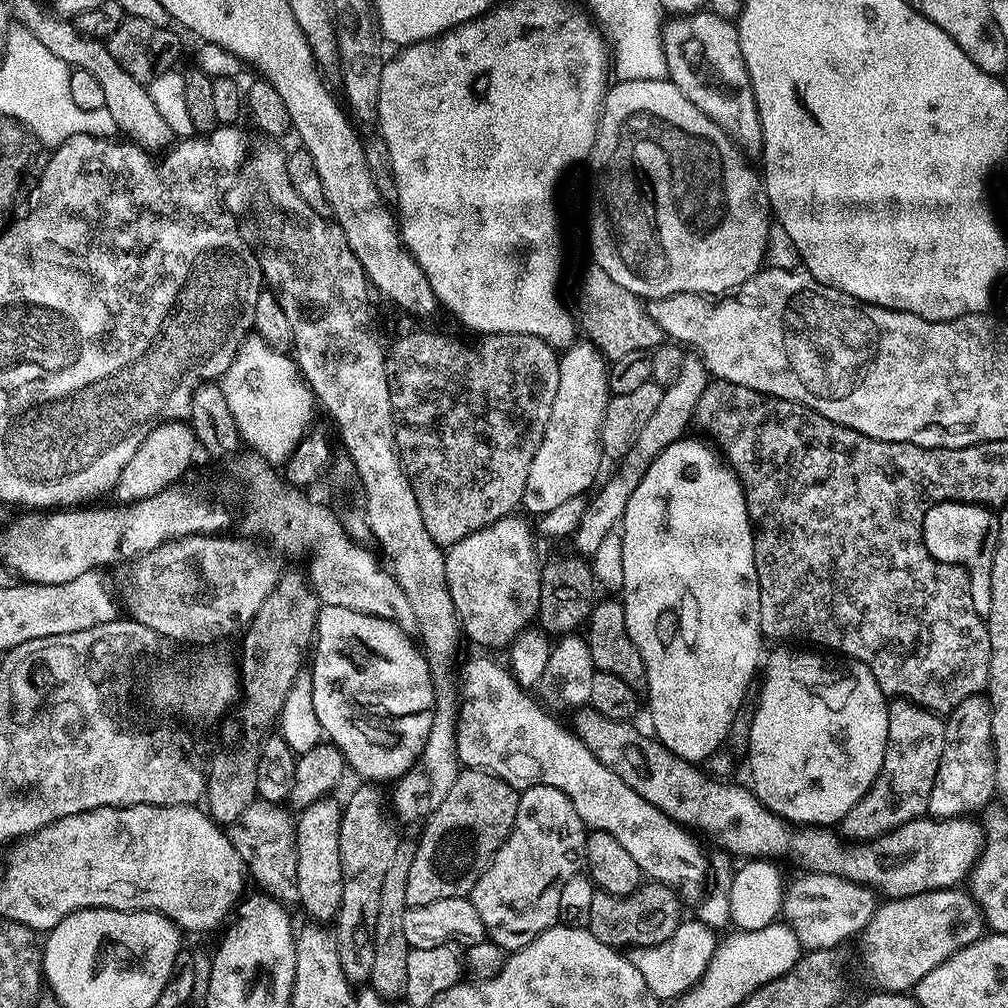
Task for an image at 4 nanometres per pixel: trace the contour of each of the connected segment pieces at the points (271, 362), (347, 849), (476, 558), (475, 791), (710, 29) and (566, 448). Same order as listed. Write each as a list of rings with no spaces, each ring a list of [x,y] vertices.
[[[249,334],[239,342],[236,356],[218,383],[239,437],[244,442],[246,440],[255,453],[273,458],[279,454],[280,448],[295,449],[297,443],[304,439],[304,424],[312,420],[314,397],[295,359],[287,351],[272,348],[259,335]]]
[[[364,786],[343,805],[341,814],[340,854],[342,896],[334,915],[334,935],[338,946],[338,958],[342,958],[342,970],[349,984],[364,986],[371,981],[374,970],[374,926],[378,926],[378,901],[382,898],[382,882],[390,862],[402,844],[384,814],[379,787]]]
[[[509,514],[501,517],[500,520],[493,521],[492,524],[485,525],[484,528],[477,529],[476,532],[469,533],[468,536],[462,538],[456,544],[451,545],[447,549],[444,561],[446,562],[446,582],[448,583],[448,589],[450,590],[450,598],[454,598],[454,606],[456,607],[456,615],[460,617],[460,626],[465,637],[468,636],[476,644],[485,644],[488,648],[494,648],[496,646],[511,645],[512,639],[516,637],[519,632],[524,629],[537,617],[540,610],[540,569],[542,567],[541,561],[536,561],[536,544],[532,541],[534,537],[533,525],[528,525],[523,520],[525,517],[520,514]]]
[[[461,767],[454,786],[450,786],[450,794],[446,794],[444,801],[423,821],[424,833],[414,847],[410,878],[406,878],[406,902],[409,908],[426,906],[442,898],[467,897],[478,878],[488,869],[492,855],[502,847],[516,825],[519,801],[520,792],[492,772],[485,772],[483,768]]]
[[[711,10],[693,12],[690,16],[669,19],[662,29],[668,79],[706,118],[710,118],[745,157],[759,157],[764,151],[762,122],[742,58],[738,27],[729,17]]]
[[[577,339],[570,347],[563,349],[558,394],[554,394],[554,407],[550,409],[544,437],[538,450],[534,450],[534,462],[530,462],[530,474],[526,477],[522,501],[525,513],[533,512],[533,517],[542,517],[570,498],[583,497],[587,488],[597,483],[596,475],[600,472],[602,461],[602,418],[610,399],[608,366],[604,353],[591,339]]]

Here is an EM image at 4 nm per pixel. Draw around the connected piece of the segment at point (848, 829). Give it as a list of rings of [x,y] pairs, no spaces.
[[[893,699],[888,705],[888,741],[880,773],[874,778],[868,793],[840,821],[839,831],[845,837],[863,842],[911,820],[921,819],[928,810],[930,790],[934,790],[934,778],[938,762],[942,762],[943,749],[944,720],[910,699]]]

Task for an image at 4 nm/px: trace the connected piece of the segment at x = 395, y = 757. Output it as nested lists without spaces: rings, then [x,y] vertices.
[[[329,604],[321,607],[316,619],[316,653],[310,665],[314,711],[318,714],[323,735],[343,754],[347,767],[365,776],[368,782],[395,782],[412,769],[412,763],[426,746],[436,707],[436,687],[432,684],[432,671],[424,653],[414,643],[413,637],[411,640],[400,628],[403,627],[397,621]]]

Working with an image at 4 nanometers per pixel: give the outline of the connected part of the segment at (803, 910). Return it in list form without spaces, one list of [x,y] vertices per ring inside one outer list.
[[[804,872],[784,890],[782,920],[796,932],[801,949],[809,952],[836,950],[843,940],[859,937],[878,907],[877,893],[834,874]]]

